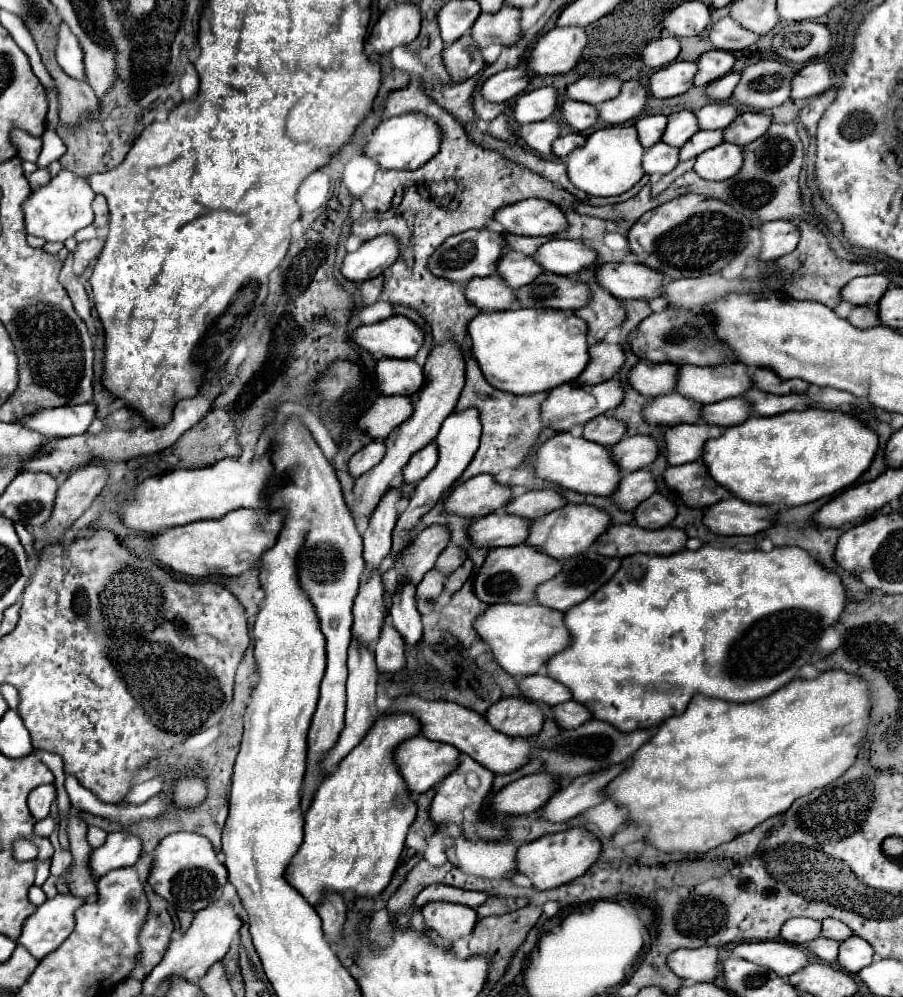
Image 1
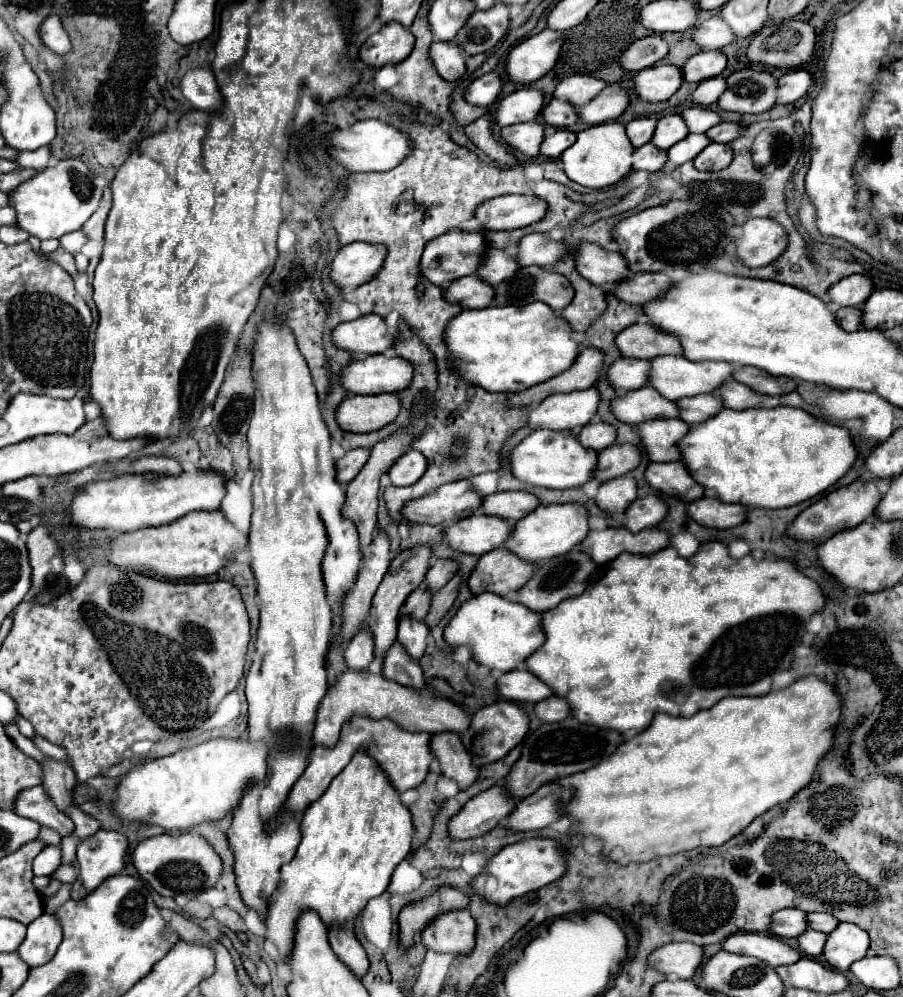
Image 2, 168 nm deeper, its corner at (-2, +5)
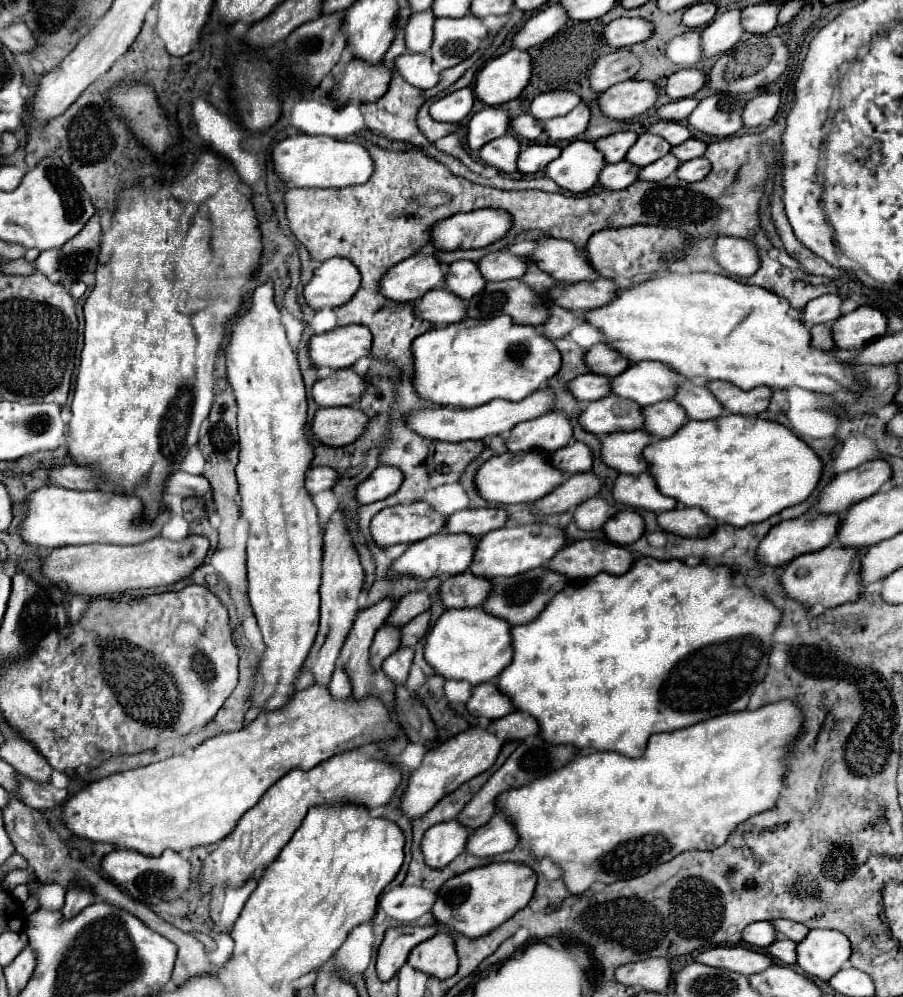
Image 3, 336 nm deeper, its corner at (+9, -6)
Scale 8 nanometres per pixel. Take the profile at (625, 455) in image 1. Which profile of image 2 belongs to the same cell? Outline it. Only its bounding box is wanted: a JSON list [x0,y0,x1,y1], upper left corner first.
[594,444,640,482]

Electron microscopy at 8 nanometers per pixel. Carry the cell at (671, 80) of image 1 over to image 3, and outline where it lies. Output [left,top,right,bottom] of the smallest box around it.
[599,79,659,121]

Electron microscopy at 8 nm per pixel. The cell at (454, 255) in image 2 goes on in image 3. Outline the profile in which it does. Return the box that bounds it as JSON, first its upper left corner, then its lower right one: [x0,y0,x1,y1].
[379,253,445,301]

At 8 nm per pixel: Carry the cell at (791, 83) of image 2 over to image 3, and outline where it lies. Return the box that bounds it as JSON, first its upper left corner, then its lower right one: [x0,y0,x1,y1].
[743,93,781,127]

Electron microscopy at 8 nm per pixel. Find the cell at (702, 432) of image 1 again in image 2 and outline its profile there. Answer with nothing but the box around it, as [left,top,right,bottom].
[636,420,690,458]

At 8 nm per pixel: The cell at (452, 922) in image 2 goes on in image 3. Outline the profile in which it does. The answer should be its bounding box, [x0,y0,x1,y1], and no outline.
[407,933,457,979]

